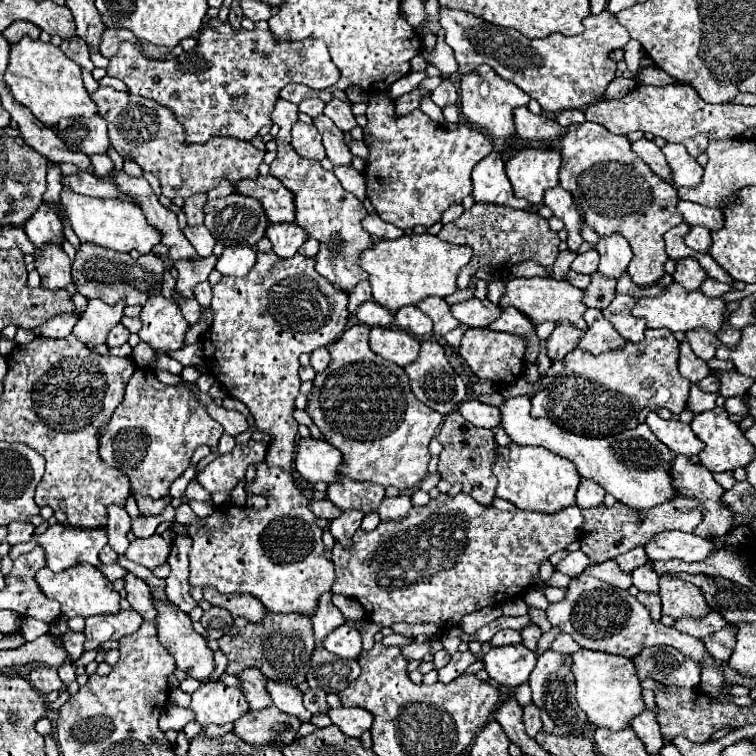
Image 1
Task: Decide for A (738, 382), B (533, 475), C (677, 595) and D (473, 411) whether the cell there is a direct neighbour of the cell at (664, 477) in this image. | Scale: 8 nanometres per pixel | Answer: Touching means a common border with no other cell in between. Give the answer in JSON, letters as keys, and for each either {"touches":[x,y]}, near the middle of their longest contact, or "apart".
{"A":"apart","B":{"touches":[552,452]},"C":"apart","D":{"touches":[500,416]}}

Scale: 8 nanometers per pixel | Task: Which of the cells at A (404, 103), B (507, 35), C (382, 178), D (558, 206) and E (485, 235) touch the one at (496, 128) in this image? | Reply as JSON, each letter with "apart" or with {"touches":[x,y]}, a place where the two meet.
{"A":"apart","B":{"touches":[501,78]},"C":{"touches":[477,128]},"D":"apart","E":"apart"}

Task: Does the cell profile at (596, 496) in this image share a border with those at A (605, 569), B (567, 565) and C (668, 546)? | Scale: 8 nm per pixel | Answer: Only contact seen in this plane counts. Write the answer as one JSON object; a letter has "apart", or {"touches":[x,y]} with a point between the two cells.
{"A":"apart","B":"apart","C":"apart"}

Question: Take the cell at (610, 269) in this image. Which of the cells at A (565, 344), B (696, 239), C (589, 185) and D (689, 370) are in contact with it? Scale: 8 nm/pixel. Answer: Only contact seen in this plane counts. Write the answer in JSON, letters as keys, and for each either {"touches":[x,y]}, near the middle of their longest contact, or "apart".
{"A":"apart","B":"apart","C":{"touches":[627,242]},"D":"apart"}

